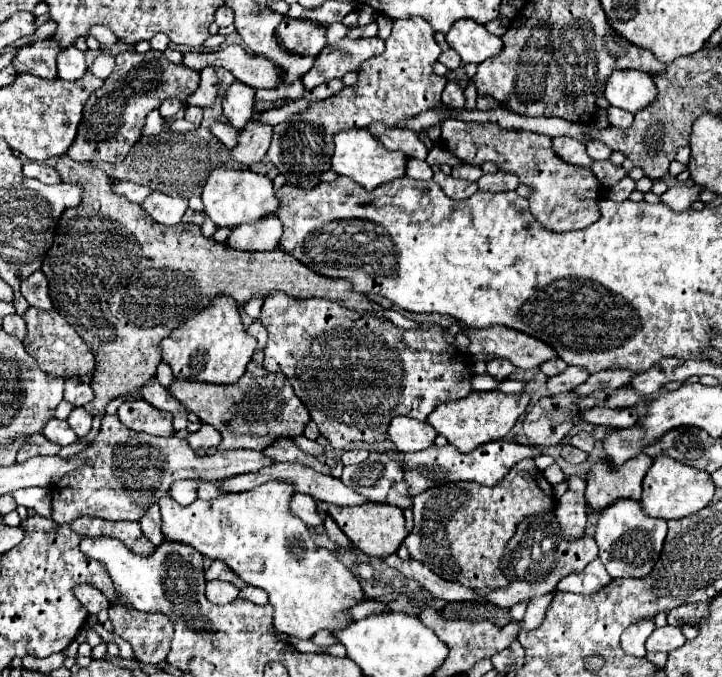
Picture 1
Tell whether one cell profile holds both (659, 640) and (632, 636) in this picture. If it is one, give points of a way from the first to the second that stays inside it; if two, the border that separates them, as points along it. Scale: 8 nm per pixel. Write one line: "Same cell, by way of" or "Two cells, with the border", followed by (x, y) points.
Two cells, with the border (648, 652), (646, 650), (645, 643), (647, 642), (647, 639), (651, 636), (651, 633), (653, 633), (653, 631), (656, 628)

